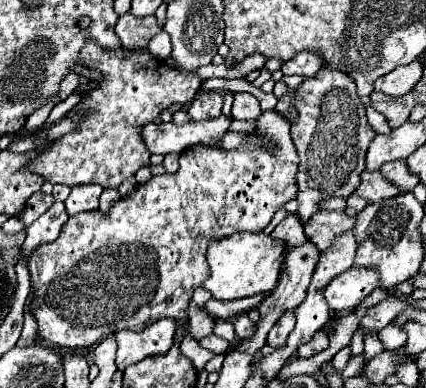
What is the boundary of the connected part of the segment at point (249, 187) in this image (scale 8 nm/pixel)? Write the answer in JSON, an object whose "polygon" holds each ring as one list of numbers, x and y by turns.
{"polygon":[[264,111,256,121,257,132,269,136,277,148,265,150,265,148,237,148,237,150,215,150,215,148,207,148,203,144,191,146,187,150,181,152,179,156,179,170,175,174,161,174,161,176,153,176,149,182,139,184,137,190,133,190,129,196,119,198,119,202,115,202,107,214,103,214,101,210,93,210,93,212,79,212,75,216,71,216,67,220,67,224,63,226,63,232,59,234,57,240,39,246,31,256,29,256,29,272,31,272,31,282,33,282,33,302,31,302,31,312,37,318,37,332,41,338,49,340,53,346,61,346,61,348,87,348,95,342,99,342,101,338,105,338,107,334,115,334,119,330,143,330,147,324,153,324,155,320,161,318,175,318,177,322,187,322,187,304,191,300,191,294,195,288,199,288,203,284,203,280,210,274,210,268,206,260,207,240,211,238,223,238,229,236,233,232,261,232,273,218,273,214,283,208,289,200,293,200,297,196,297,182,295,182,295,174,299,168,299,156,295,152,293,140,291,140,290,123,276,111]]}

